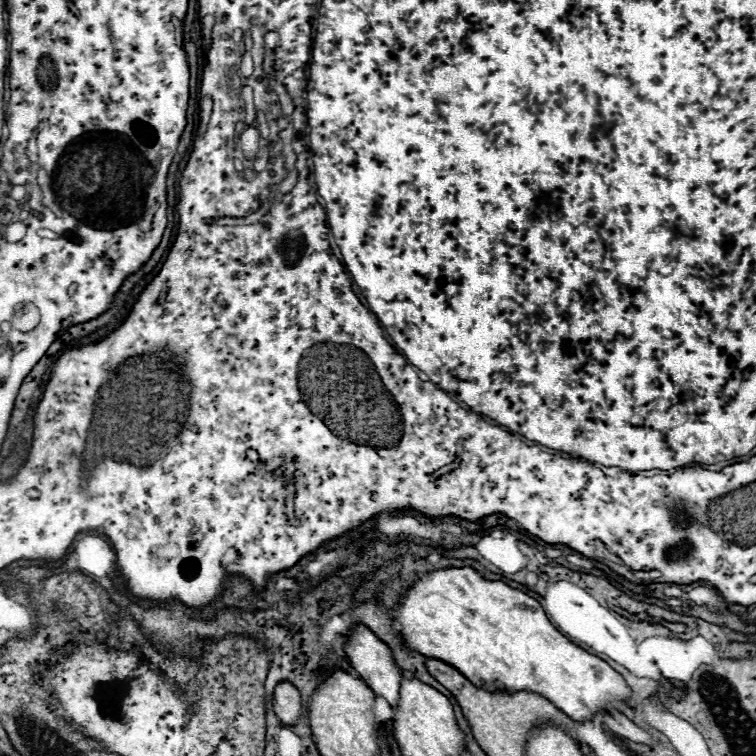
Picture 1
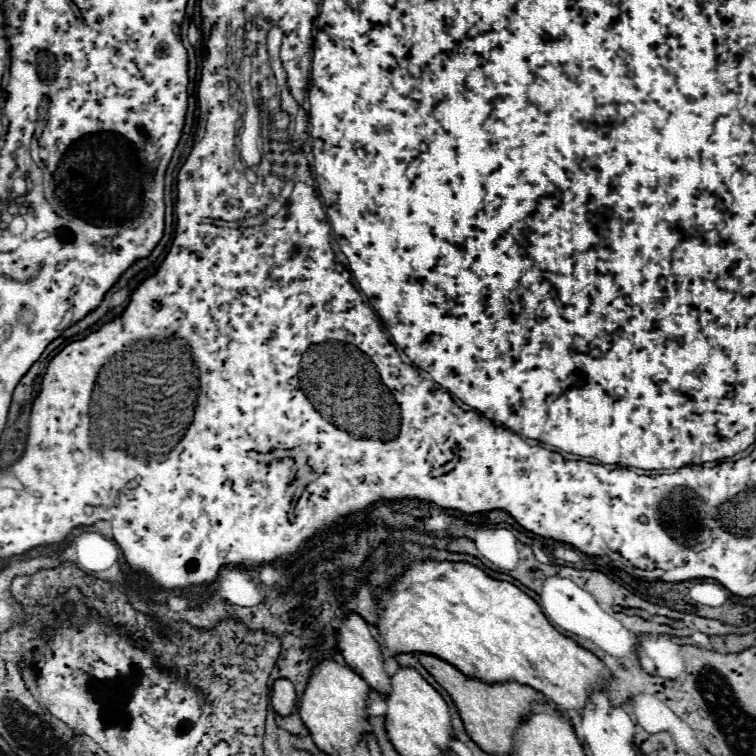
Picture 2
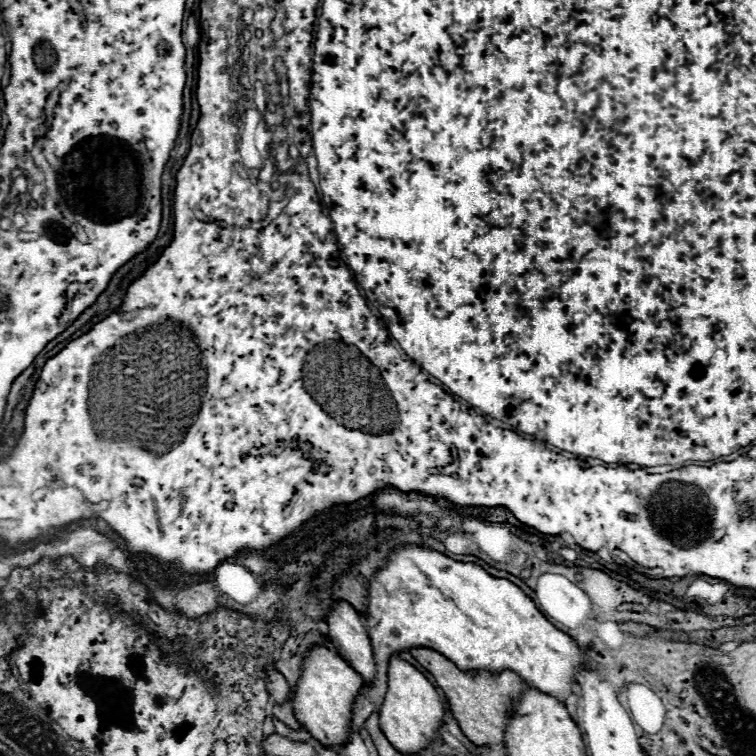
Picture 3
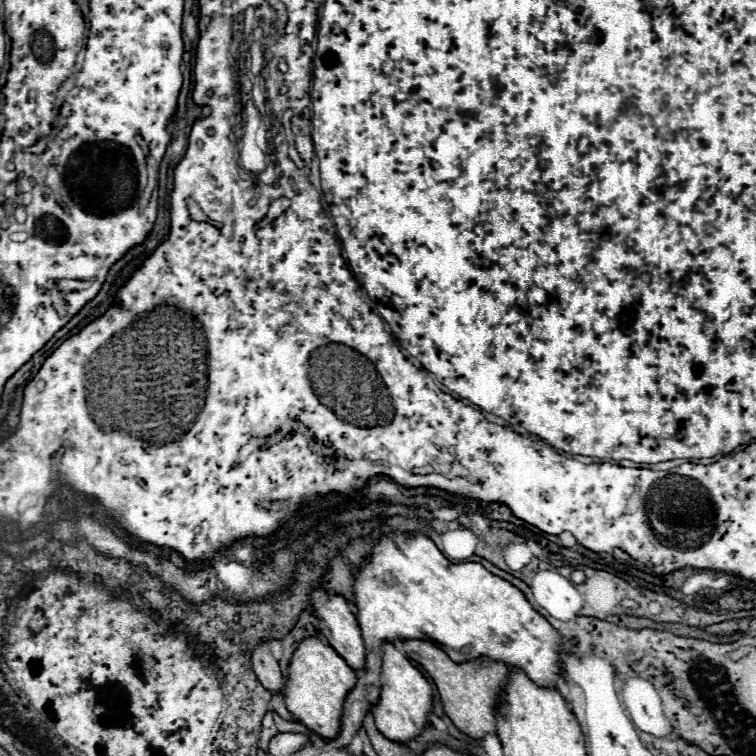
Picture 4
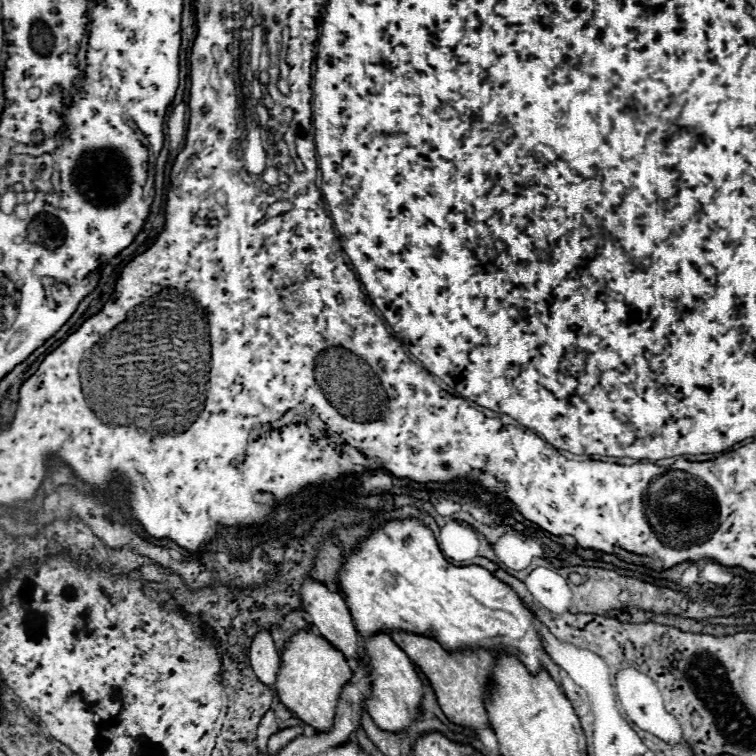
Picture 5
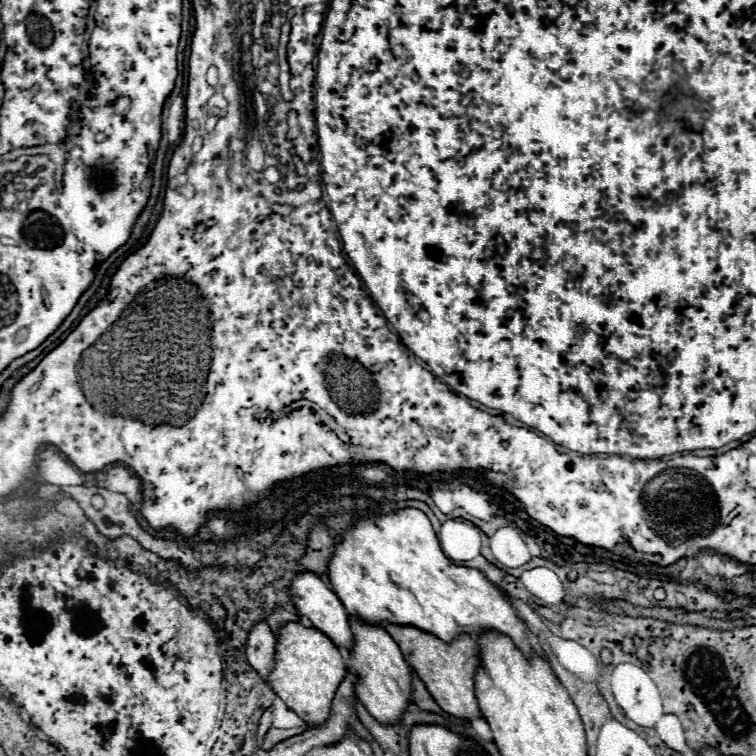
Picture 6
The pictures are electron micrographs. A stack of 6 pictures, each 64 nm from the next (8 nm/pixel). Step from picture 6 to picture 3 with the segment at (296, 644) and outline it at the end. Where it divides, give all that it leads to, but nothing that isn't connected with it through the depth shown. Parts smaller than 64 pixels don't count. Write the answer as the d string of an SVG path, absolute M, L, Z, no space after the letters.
M314 646L304 660L302 678L290 698L290 704L294 706L294 716L322 746L344 748L352 736L352 728L348 728L348 724L352 724L352 708L362 686L362 676L354 672L340 656L324 646Z

